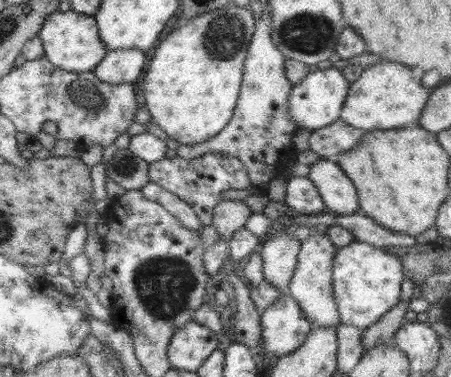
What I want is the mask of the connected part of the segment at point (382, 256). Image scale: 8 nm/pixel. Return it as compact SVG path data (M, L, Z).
M352 241L334 254L332 268L334 298L340 321L361 329L371 327L400 301L400 285L406 277L400 259L383 247Z

